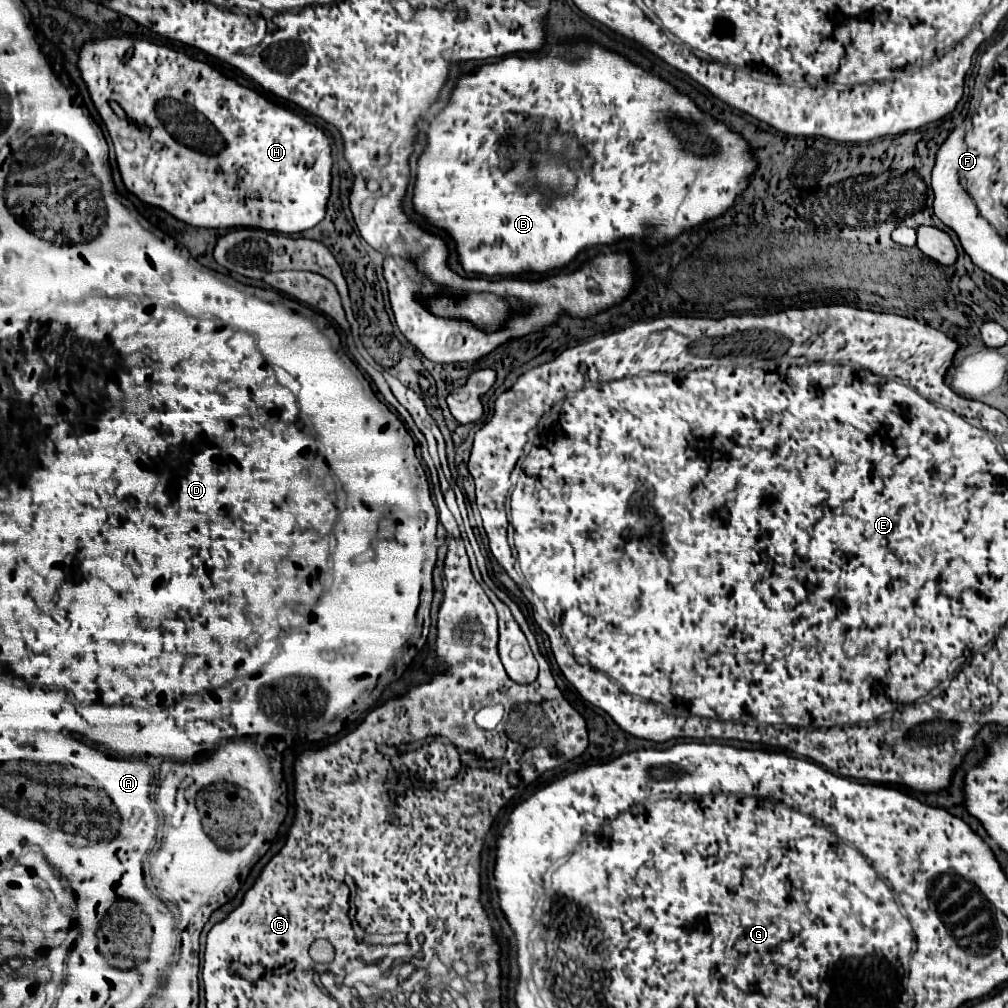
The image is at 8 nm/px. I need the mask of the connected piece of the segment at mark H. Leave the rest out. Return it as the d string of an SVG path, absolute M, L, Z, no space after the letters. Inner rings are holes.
M115 36L89 40L79 48L77 68L113 140L121 180L141 202L157 206L191 226L215 230L259 228L275 234L299 234L311 230L325 218L331 196L333 158L329 136L315 124L309 124L301 116L261 98L255 90L239 86L207 62L199 62L197 58L143 38ZM115 106L123 110L123 118L117 116ZM183 134L189 136L187 146L177 142ZM219 134L225 138L225 146L221 150ZM127 142L133 142L133 146L125 148Z

